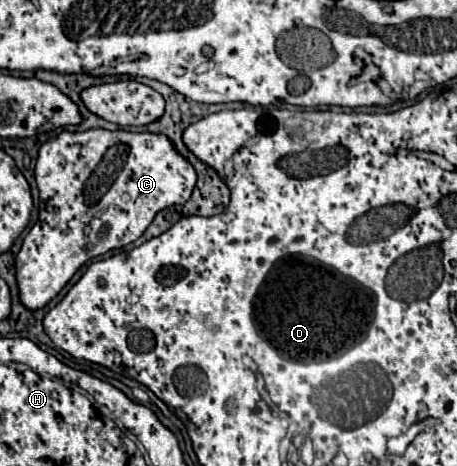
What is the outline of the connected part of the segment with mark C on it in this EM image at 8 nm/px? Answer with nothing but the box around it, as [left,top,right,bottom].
[16,128,196,310]

